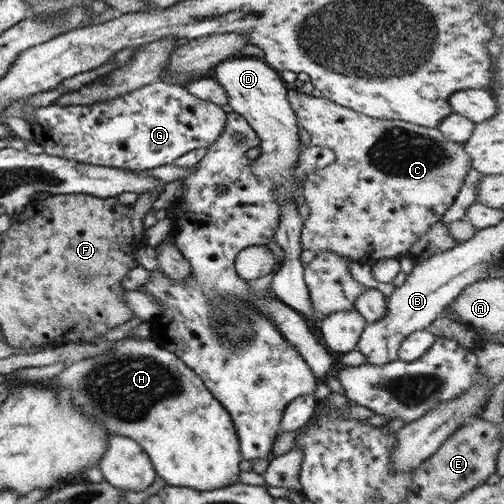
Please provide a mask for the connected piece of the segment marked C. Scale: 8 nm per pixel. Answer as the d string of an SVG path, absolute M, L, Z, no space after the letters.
M293 88L288 89L287 100L291 109L293 109L293 113L295 113L298 126L302 126L309 133L310 146L325 146L325 148L332 150L334 154L331 164L311 171L305 177L305 182L303 182L301 198L302 202L305 202L307 207L309 207L309 216L302 222L302 228L300 229L298 246L301 247L301 250L312 250L316 253L317 251L329 249L329 251L333 251L337 255L349 257L353 262L356 262L359 258L369 258L369 260L376 261L383 258L398 258L400 254L403 254L403 252L409 249L429 229L431 224L434 224L434 222L439 221L443 217L450 204L453 203L457 191L461 188L467 170L471 168L469 155L463 149L464 143L453 142L445 138L445 135L441 134L441 131L436 128L417 126L410 122L403 122L402 120L379 120L371 118L345 108L345 106L335 104L335 102L331 102L327 98L313 97L309 94L297 92Z

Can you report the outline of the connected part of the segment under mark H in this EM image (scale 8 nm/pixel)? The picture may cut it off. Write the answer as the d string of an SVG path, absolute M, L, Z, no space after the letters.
M130 334L114 342L109 353L71 362L54 377L54 388L67 390L71 402L99 418L109 432L133 438L147 453L157 479L169 487L211 491L239 480L242 458L229 413L195 372L152 341Z

